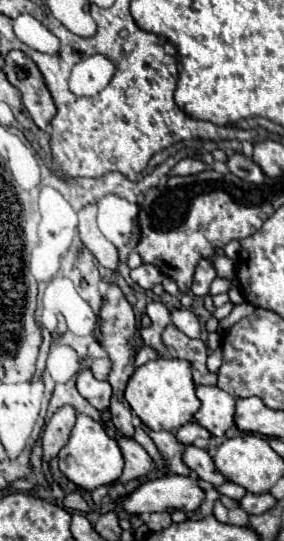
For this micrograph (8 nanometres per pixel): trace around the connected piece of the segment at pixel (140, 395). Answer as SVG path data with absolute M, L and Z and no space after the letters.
M156 358L136 368L126 386L126 402L152 430L178 430L188 424L200 408L196 384L192 380L192 364L180 358Z

